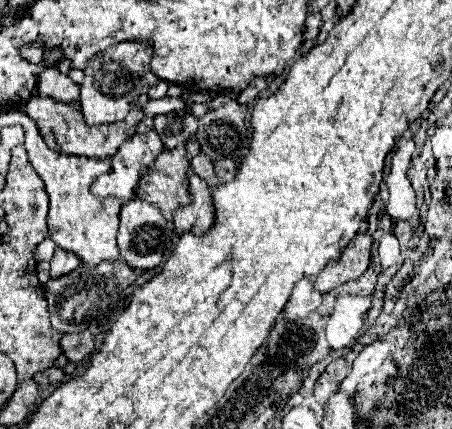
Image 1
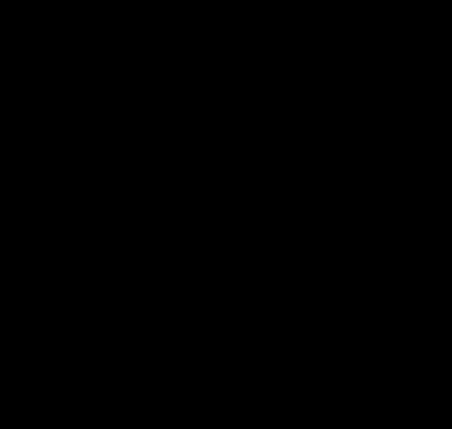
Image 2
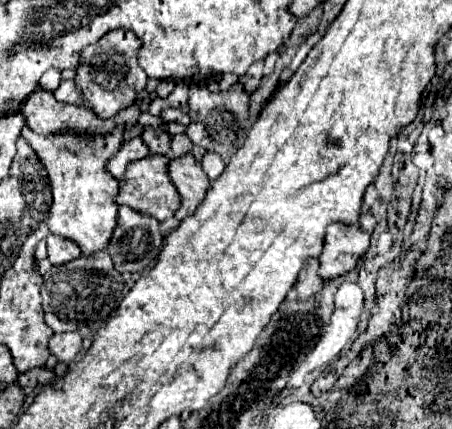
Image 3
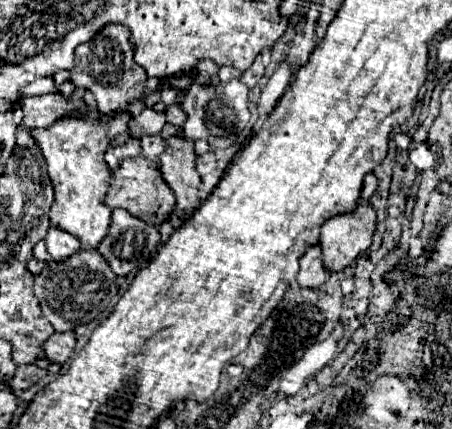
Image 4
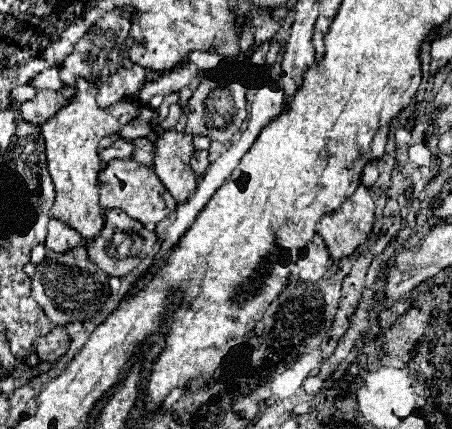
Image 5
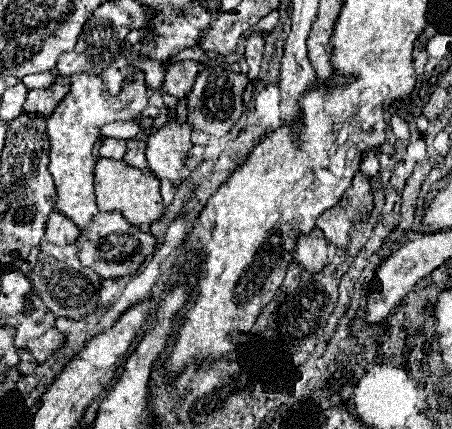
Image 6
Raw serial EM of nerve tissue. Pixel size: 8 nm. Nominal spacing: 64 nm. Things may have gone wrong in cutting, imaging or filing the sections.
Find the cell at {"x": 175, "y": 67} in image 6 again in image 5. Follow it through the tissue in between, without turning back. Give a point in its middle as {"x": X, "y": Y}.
{"x": 172, "y": 83}

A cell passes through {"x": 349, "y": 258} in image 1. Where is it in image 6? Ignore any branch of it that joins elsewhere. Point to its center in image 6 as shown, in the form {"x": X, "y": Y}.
{"x": 358, "y": 204}

